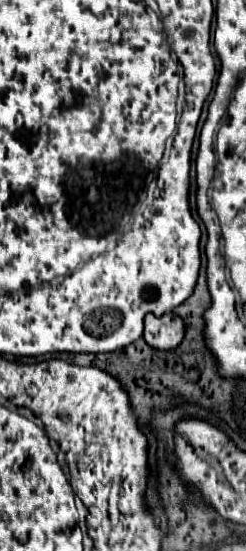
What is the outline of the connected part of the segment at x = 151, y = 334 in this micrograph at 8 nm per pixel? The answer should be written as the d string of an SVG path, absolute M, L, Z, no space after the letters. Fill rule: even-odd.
M149 313L145 317L145 333L143 339L157 347L157 349L175 349L185 337L185 323L175 313L165 313L161 317L155 317Z

